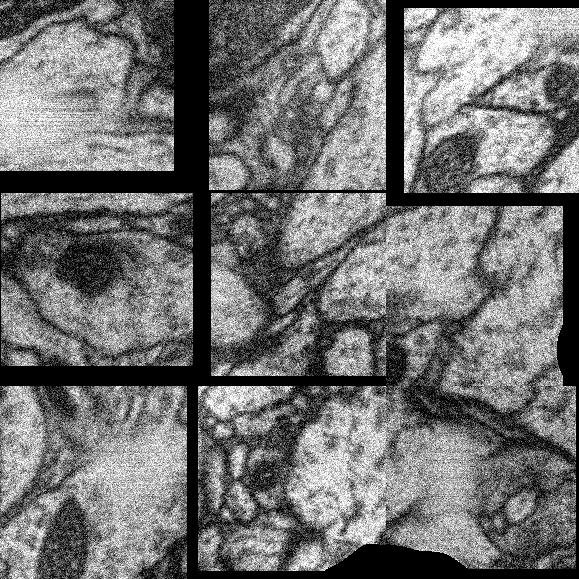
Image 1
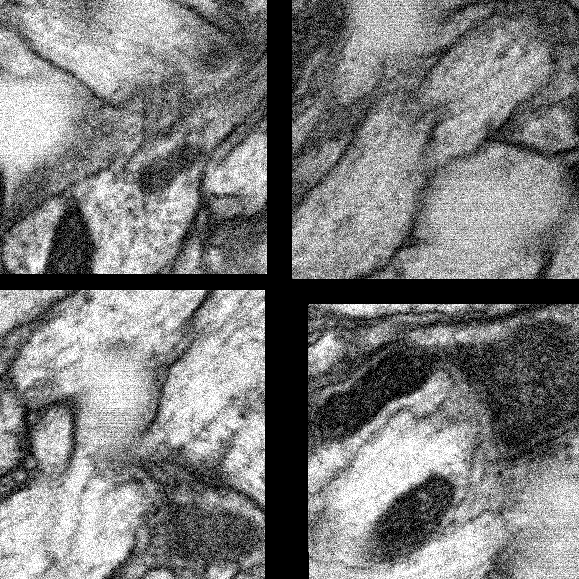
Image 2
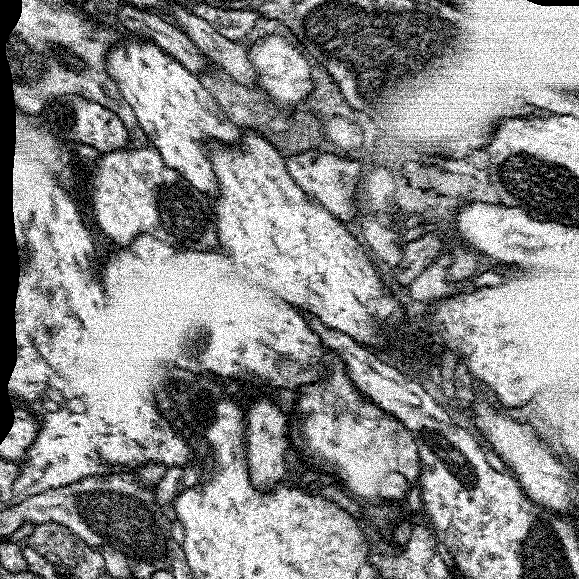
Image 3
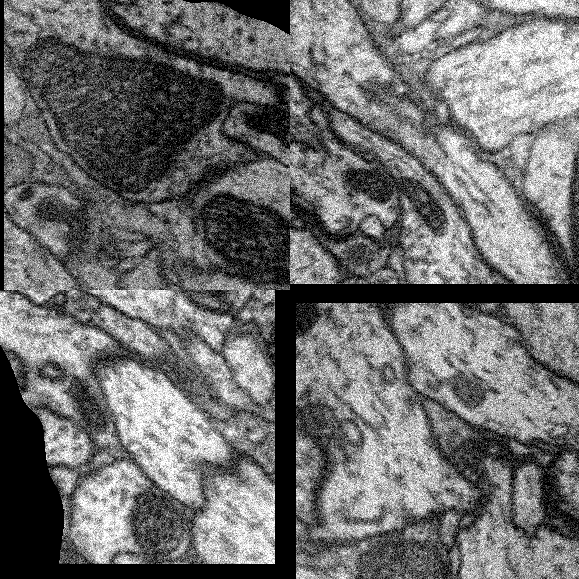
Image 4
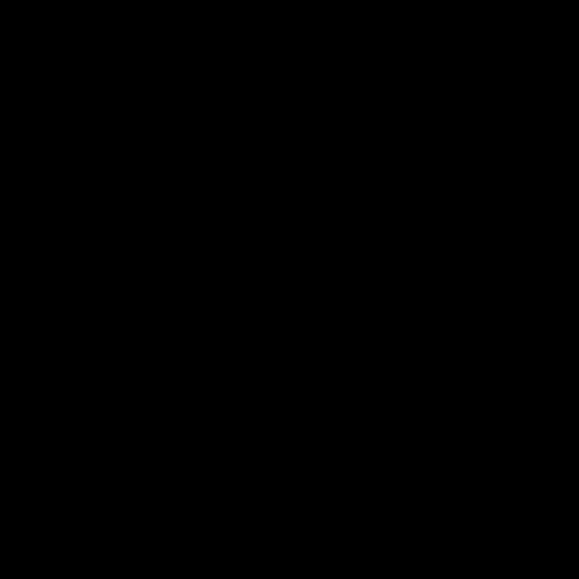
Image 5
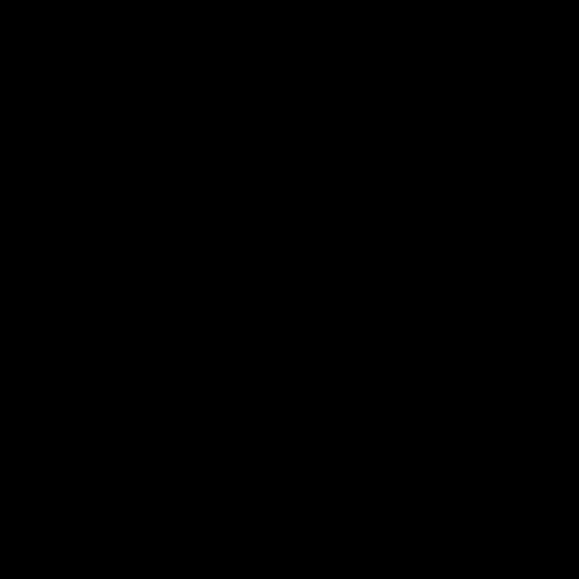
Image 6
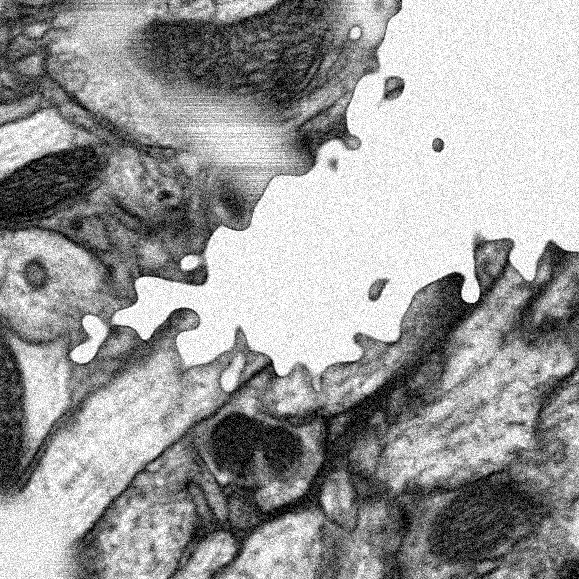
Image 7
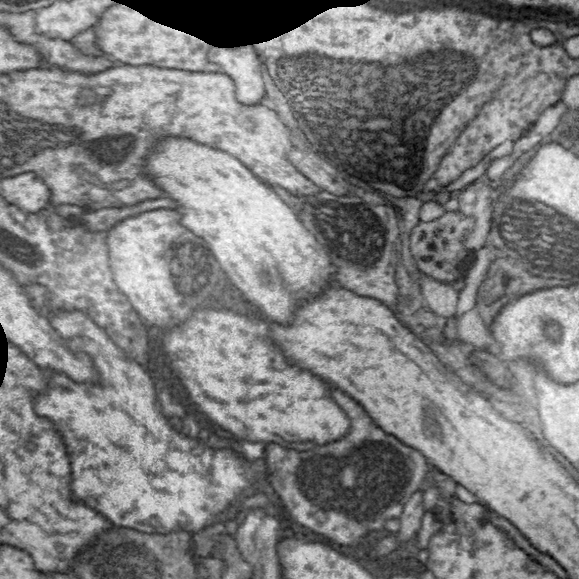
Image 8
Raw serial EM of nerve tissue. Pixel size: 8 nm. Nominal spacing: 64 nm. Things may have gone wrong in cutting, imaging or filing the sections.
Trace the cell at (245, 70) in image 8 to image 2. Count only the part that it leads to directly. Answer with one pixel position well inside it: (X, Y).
(357, 68)

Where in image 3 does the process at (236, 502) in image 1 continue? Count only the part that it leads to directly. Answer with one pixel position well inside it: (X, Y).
(403, 533)

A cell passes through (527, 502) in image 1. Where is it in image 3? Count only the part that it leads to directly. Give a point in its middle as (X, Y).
(117, 565)

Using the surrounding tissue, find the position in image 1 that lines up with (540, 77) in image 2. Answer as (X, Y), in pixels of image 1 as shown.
(521, 51)

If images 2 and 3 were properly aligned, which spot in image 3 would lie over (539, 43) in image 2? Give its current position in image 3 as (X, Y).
(114, 44)

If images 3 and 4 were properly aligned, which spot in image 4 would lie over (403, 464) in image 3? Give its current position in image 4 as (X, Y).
(382, 209)

